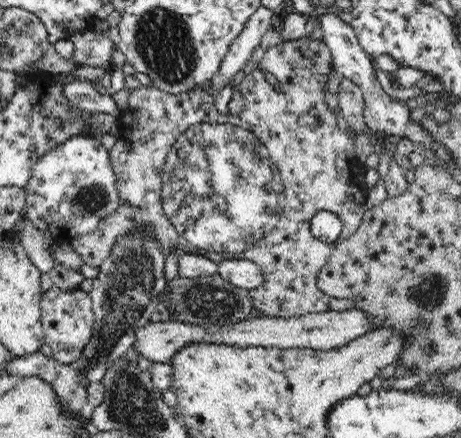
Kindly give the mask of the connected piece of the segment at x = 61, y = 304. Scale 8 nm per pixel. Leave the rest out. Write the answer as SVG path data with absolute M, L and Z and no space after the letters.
M53 286L42 293L40 307L44 342L52 348L54 358L61 364L70 363L78 358L94 329L95 315L91 297L80 288L64 292Z

